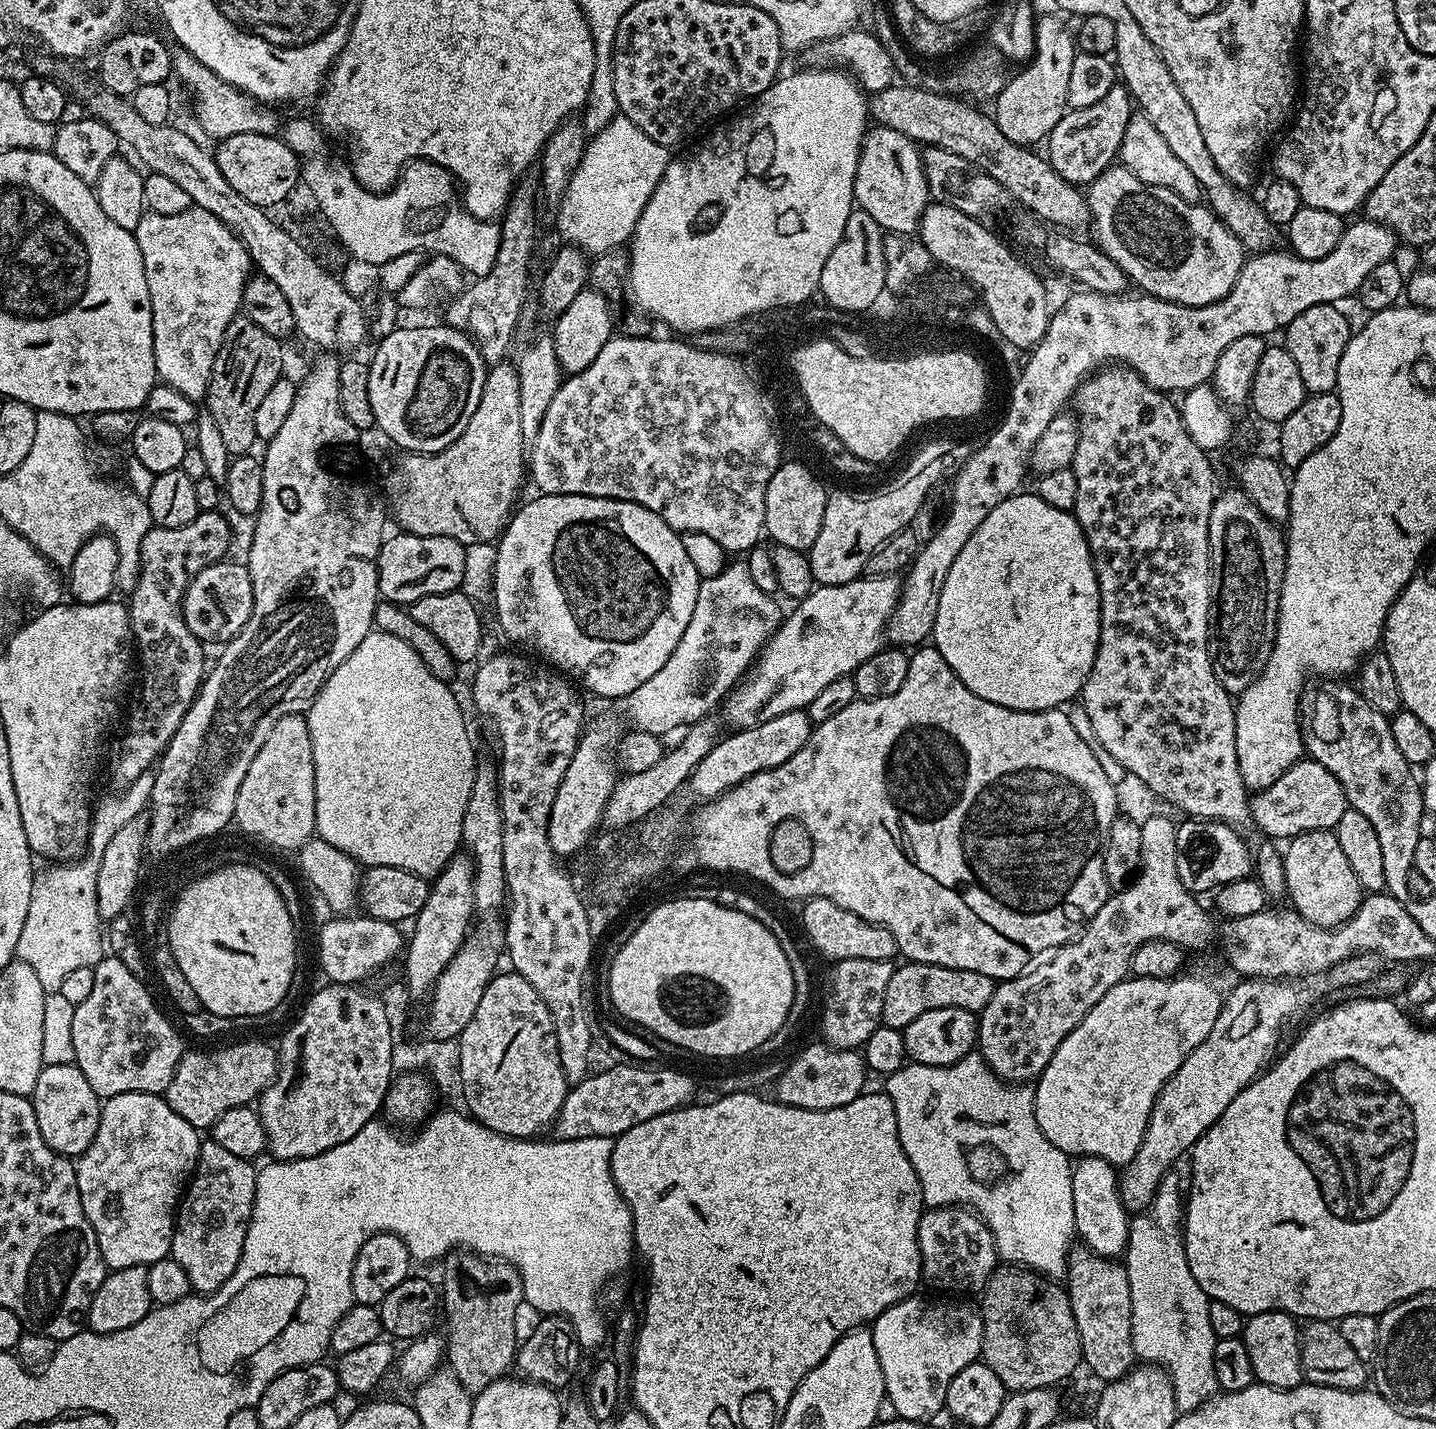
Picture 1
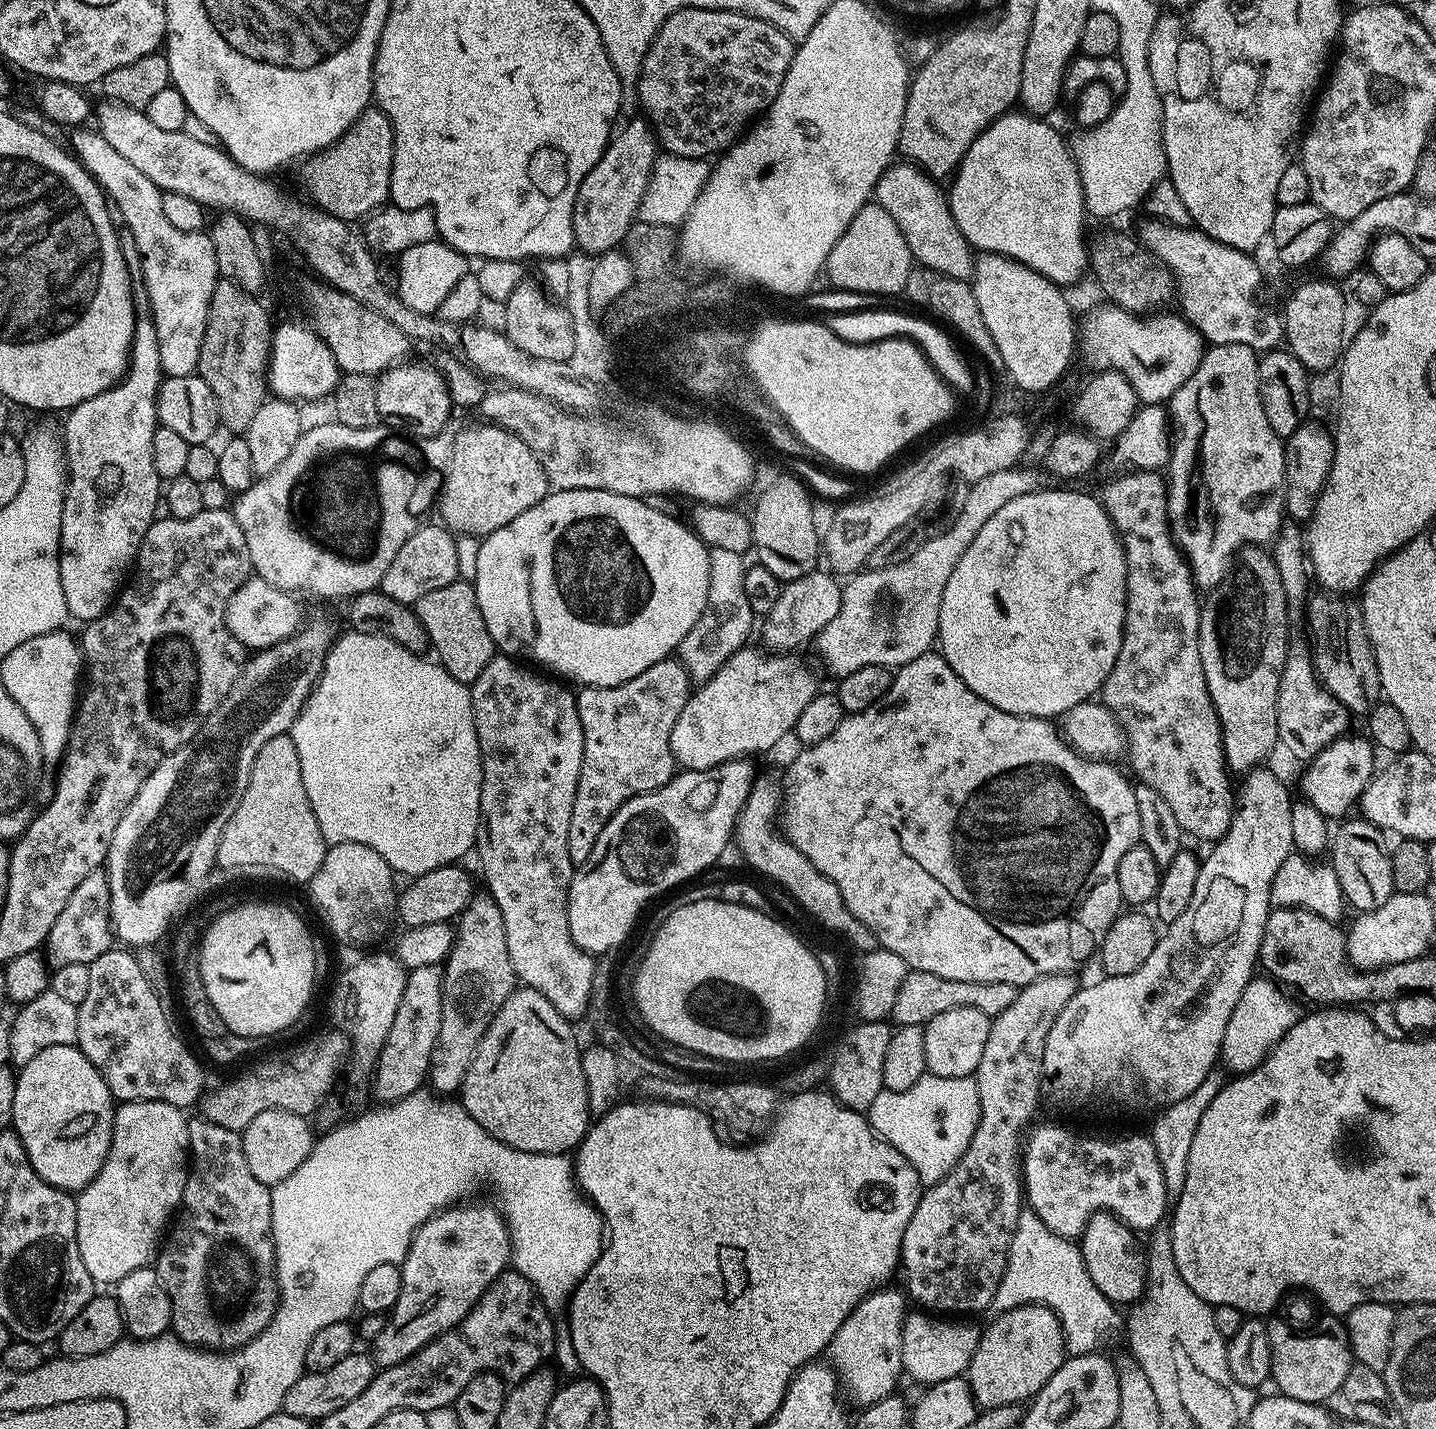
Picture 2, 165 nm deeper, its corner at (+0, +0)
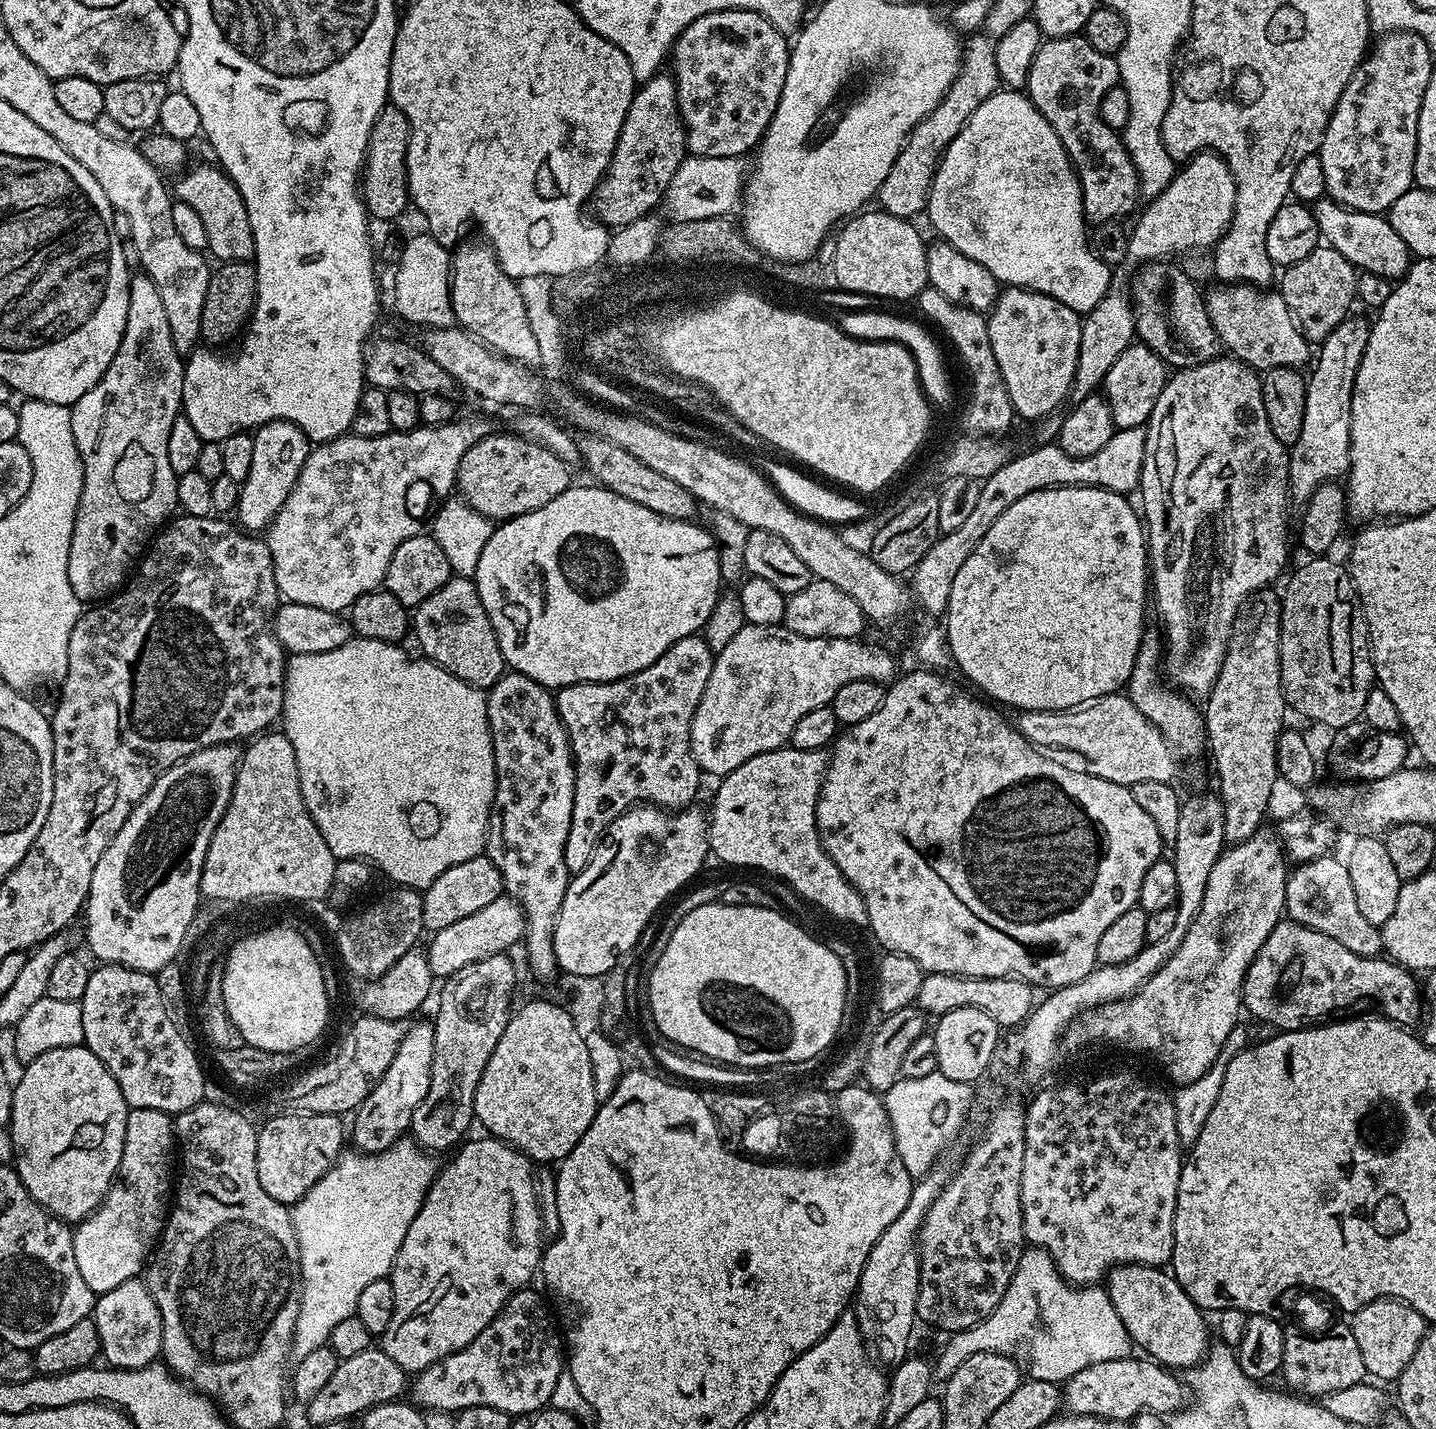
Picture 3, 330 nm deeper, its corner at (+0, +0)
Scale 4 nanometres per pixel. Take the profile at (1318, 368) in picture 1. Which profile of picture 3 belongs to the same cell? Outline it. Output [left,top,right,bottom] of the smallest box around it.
[1278,246,1357,342]

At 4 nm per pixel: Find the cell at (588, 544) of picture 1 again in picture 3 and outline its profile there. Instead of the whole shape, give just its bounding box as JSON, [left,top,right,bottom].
[474,486,722,690]

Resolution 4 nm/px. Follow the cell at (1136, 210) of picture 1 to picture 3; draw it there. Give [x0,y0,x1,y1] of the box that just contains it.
[1207,290,1309,370]

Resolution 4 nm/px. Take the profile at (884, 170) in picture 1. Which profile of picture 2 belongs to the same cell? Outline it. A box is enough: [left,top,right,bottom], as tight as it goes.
[874,162,973,280]

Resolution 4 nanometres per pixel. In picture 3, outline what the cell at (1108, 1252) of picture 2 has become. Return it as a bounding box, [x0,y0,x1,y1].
[1106,1265,1210,1370]

